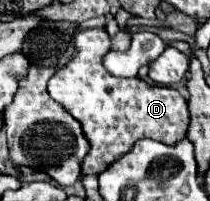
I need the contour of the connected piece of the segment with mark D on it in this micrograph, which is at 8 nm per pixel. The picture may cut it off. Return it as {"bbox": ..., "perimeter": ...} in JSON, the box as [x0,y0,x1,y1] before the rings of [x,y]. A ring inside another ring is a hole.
{"bbox":[47,29,189,175],"perimeter":[[[83,29],[73,37],[73,43],[75,49],[71,59],[67,61],[65,67],[55,71],[55,75],[47,83],[47,91],[59,105],[63,105],[63,109],[71,109],[71,115],[81,123],[85,137],[91,141],[91,151],[81,163],[81,175],[103,173],[113,161],[129,153],[129,149],[133,149],[133,145],[139,139],[155,139],[165,145],[177,145],[179,141],[185,139],[189,127],[189,111],[187,111],[187,101],[181,97],[177,89],[149,85],[139,77],[137,79],[113,77],[103,67],[103,55],[111,51],[111,39],[105,29]]]}

